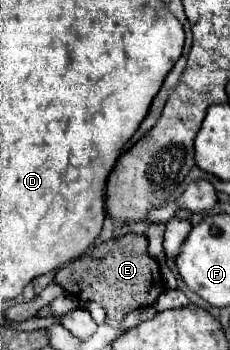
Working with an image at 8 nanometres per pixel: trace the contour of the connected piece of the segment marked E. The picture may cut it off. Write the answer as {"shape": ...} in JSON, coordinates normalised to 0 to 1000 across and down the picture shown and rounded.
{"shape":[[[539,669],[504,686],[443,691],[365,731],[304,749],[287,766],[261,766],[235,789],[235,806],[339,857],[357,851],[365,863],[426,863],[461,886],[461,926],[513,931],[565,886],[670,874],[687,846],[722,829],[696,794],[687,754],[670,737],[652,737],[635,709],[643,686],[609,669]]]}

